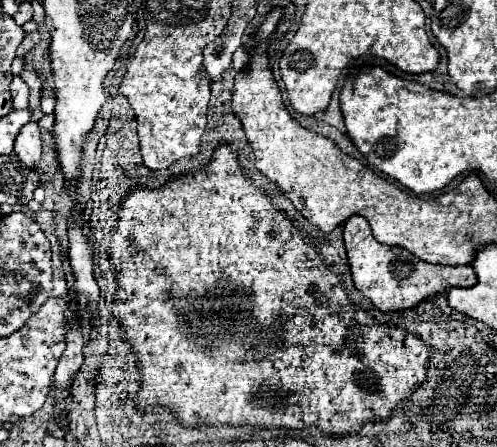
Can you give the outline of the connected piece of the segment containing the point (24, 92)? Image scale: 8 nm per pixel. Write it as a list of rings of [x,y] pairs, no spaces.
[[[19,75],[13,76],[11,82],[11,96],[13,96],[13,110],[22,110],[29,106],[29,88]]]

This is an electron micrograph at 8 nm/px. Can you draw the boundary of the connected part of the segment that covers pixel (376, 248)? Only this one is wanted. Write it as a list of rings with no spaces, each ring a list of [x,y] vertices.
[[[351,216],[343,224],[343,240],[347,248],[347,256],[351,262],[353,282],[377,308],[385,312],[415,308],[419,302],[445,292],[451,286],[473,286],[477,276],[471,266],[443,266],[443,264],[427,264],[417,258],[409,250],[401,246],[385,246],[377,242],[371,234],[369,222],[363,216]]]

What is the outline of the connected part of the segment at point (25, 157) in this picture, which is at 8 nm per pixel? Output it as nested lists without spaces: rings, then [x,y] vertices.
[[[35,120],[25,124],[15,138],[15,154],[27,166],[37,166],[42,155],[41,129]]]

